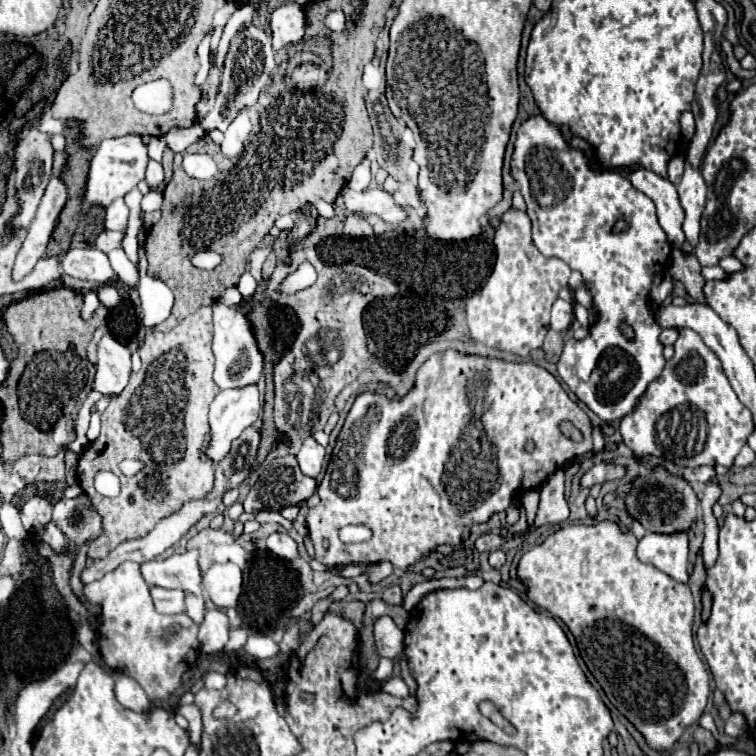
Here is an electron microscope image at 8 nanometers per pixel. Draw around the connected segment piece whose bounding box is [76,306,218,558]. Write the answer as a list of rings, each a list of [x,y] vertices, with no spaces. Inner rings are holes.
[[[202,306],[188,318],[184,318],[174,330],[170,332],[150,332],[146,334],[146,340],[140,348],[140,360],[142,368],[138,372],[132,372],[128,388],[118,396],[114,402],[108,404],[108,408],[102,414],[102,432],[100,438],[86,446],[84,458],[78,462],[76,476],[84,486],[84,492],[90,498],[96,498],[96,508],[102,516],[104,534],[94,540],[88,548],[88,558],[106,558],[118,544],[130,538],[142,538],[170,512],[176,512],[182,508],[182,504],[190,498],[202,498],[212,490],[214,484],[214,462],[204,454],[210,438],[210,426],[208,426],[208,406],[218,394],[218,386],[212,378],[214,372],[214,354],[212,354],[212,308]],[[120,460],[142,460],[146,462],[146,470],[138,476],[126,478],[118,464]],[[100,470],[114,472],[122,482],[122,492],[118,498],[106,498],[100,496],[94,490],[94,476]]]

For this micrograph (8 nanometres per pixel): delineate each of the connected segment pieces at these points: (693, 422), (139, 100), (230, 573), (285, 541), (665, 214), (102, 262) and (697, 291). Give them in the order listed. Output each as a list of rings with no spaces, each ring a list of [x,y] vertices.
[[[690,328],[680,330],[680,338],[674,344],[674,358],[666,362],[662,374],[648,386],[632,414],[626,414],[620,422],[622,440],[630,450],[642,456],[652,454],[670,460],[676,466],[732,466],[752,432],[754,420],[750,410],[734,396],[734,390],[722,372],[722,364],[718,364],[718,356],[714,356],[714,352],[710,352],[710,348],[702,344],[702,338]]]
[[[156,80],[142,84],[134,90],[136,108],[158,108],[158,114],[164,114],[172,106],[172,86],[168,80]]]
[[[214,564],[202,578],[216,608],[232,608],[242,594],[242,570],[236,564]]]
[[[274,532],[266,538],[266,548],[272,552],[272,556],[284,560],[284,562],[292,562],[298,556],[296,550],[296,542],[288,536],[288,532]]]
[[[644,168],[628,172],[628,180],[634,184],[634,188],[644,192],[654,202],[662,230],[668,234],[670,244],[674,248],[680,248],[684,244],[684,232],[682,232],[684,208],[680,206],[676,186],[668,178],[662,178]]]
[[[70,248],[60,256],[60,266],[64,274],[90,280],[94,284],[108,282],[114,276],[108,256],[98,248]]]
[[[674,250],[672,258],[670,258],[670,276],[674,280],[680,280],[686,286],[688,294],[696,302],[706,304],[706,298],[704,298],[704,292],[702,292],[706,280],[702,278],[700,264],[698,264],[698,260],[692,254],[686,256],[682,250]]]

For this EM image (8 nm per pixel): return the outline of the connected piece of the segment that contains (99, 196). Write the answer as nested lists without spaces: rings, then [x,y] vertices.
[[[122,136],[122,138],[100,142],[94,152],[94,158],[90,160],[84,204],[86,206],[102,206],[102,208],[110,206],[116,198],[122,198],[140,180],[144,180],[146,164],[148,164],[146,144],[142,144],[140,136]]]

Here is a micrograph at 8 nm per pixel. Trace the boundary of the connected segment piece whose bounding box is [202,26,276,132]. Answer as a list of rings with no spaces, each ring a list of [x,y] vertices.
[[[250,26],[244,32],[236,34],[230,42],[230,50],[226,56],[226,64],[224,64],[224,72],[220,78],[220,94],[216,96],[214,108],[204,116],[202,120],[202,128],[210,130],[210,128],[218,128],[218,130],[226,130],[228,124],[236,118],[236,114],[246,108],[252,106],[258,100],[258,94],[262,92],[262,88],[268,84],[270,80],[270,72],[274,70],[276,62],[274,62],[274,50],[270,44],[270,38],[264,30]]]

